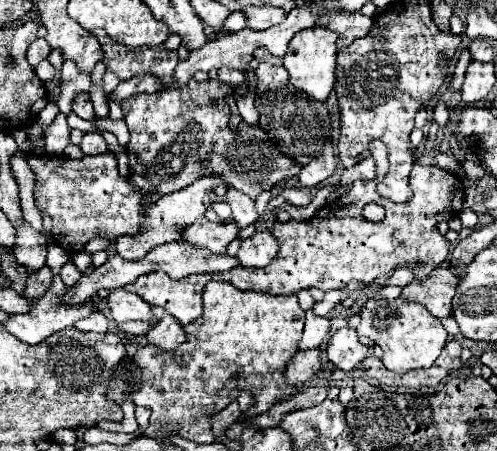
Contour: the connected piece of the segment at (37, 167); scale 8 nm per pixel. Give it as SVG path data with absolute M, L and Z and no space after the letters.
M104 152L72 160L50 154L24 154L34 176L34 198L40 212L52 218L52 240L68 252L82 252L82 246L96 236L114 242L118 236L138 234L146 218L146 200L130 180L118 172L116 156Z

